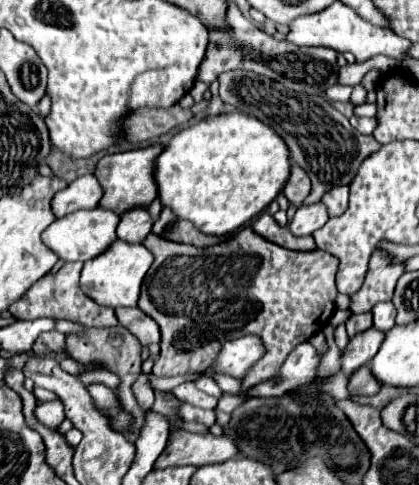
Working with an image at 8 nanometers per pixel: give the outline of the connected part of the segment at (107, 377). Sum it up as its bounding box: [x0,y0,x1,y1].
[79,370,121,388]

